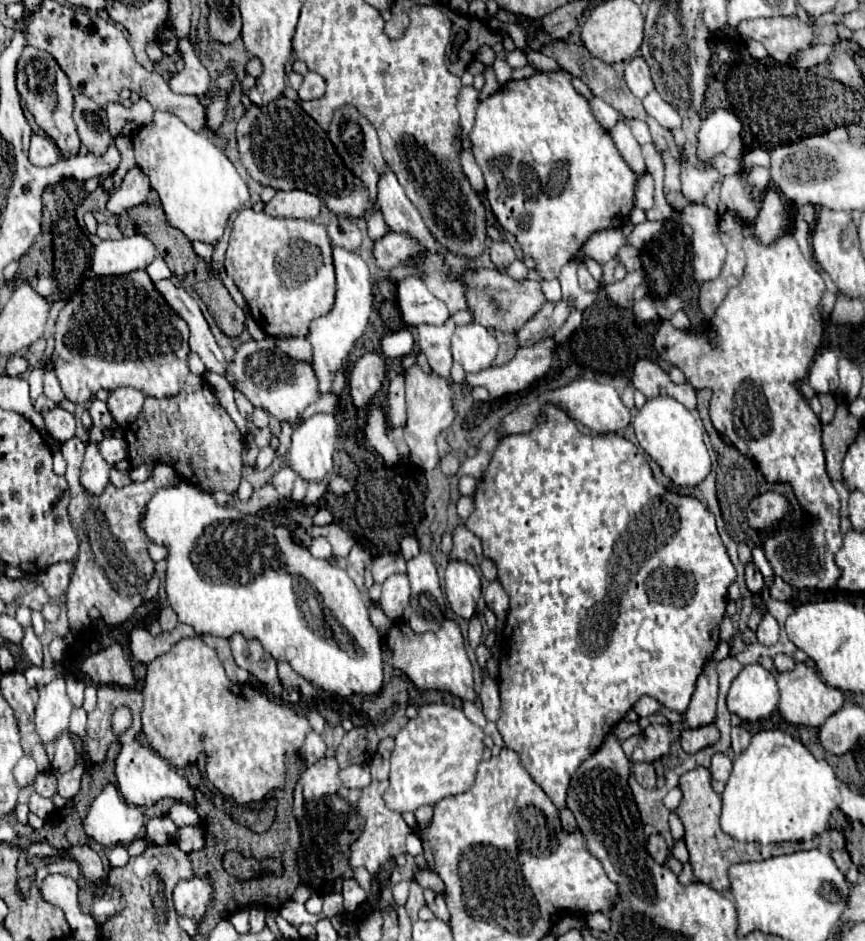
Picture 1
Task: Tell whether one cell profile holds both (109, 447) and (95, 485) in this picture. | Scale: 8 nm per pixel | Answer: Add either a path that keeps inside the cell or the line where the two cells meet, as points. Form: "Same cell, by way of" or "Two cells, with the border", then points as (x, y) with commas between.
Two cells, with the border (98, 443), (98, 451), (101, 453), (101, 456), (105, 459), (105, 462), (107, 462), (107, 464), (109, 464), (109, 466), (112, 467)

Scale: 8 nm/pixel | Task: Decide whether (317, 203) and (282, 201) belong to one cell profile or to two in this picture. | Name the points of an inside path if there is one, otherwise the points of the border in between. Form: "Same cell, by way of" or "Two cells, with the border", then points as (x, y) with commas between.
Same cell, by way of (299, 204)

